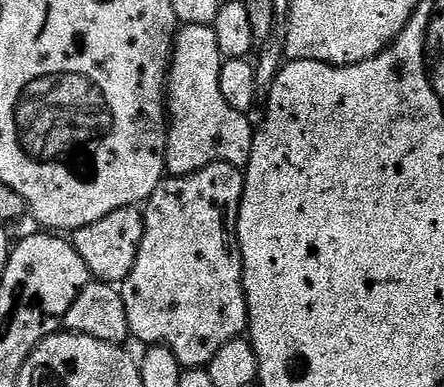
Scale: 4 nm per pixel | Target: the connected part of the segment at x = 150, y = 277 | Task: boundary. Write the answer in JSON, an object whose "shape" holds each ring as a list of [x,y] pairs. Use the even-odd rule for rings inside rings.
{"shape":[[[215,163],[206,169],[195,171],[193,175],[165,177],[158,185],[158,189],[154,189],[152,196],[143,204],[144,232],[142,233],[142,245],[138,249],[134,269],[130,269],[130,273],[125,277],[119,292],[126,305],[126,321],[131,338],[144,343],[143,345],[155,345],[170,349],[170,353],[174,353],[174,357],[179,361],[181,368],[207,367],[209,361],[214,357],[214,353],[218,353],[218,349],[222,349],[222,345],[241,338],[248,330],[248,306],[244,296],[244,262],[236,236],[238,213],[243,196],[244,171],[229,163]]]}

